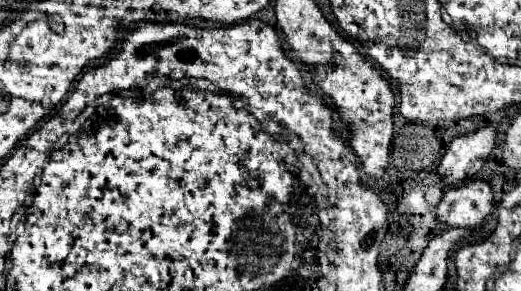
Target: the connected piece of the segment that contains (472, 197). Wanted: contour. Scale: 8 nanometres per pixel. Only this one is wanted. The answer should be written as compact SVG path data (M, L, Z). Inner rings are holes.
M471 180L463 188L445 192L437 206L437 220L447 228L477 228L493 212L493 192L487 182Z

